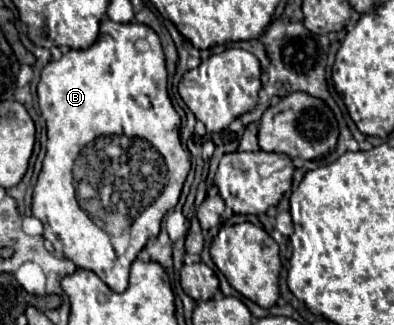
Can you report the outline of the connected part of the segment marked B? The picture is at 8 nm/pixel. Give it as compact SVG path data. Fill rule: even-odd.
M104 18L100 36L92 46L68 50L60 60L50 60L44 66L38 82L38 102L48 128L48 144L34 186L32 214L44 224L44 238L52 242L56 252L62 252L78 268L96 272L114 292L124 292L130 264L146 246L148 238L158 236L162 218L176 206L190 172L190 158L180 144L182 120L168 98L168 74L158 34L146 24L118 24ZM126 230L132 232L130 248L118 258L110 246L110 236L120 236Z

